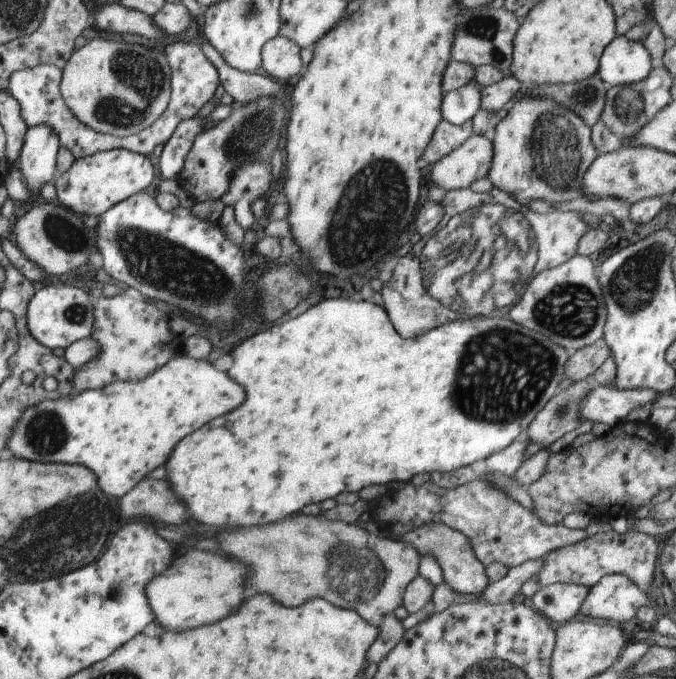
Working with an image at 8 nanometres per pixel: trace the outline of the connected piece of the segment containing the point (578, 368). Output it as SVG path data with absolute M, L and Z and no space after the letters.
M595 343L571 352L564 366L565 378L570 378L572 382L584 380L590 374L594 374L610 355L608 346L598 346Z

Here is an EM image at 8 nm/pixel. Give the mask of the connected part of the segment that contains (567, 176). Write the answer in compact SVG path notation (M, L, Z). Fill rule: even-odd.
M524 95L515 101L508 109L508 114L496 126L492 142L493 159L487 176L493 188L508 192L524 207L533 199L543 199L550 203L584 197L582 178L588 166L600 155L592 142L591 127L580 116L562 104L540 96Z

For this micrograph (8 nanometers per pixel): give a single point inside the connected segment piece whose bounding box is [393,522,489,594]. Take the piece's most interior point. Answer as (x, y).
(462, 571)

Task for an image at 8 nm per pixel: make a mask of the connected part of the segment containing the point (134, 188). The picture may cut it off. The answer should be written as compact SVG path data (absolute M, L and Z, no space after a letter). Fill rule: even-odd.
M116 148L75 159L71 167L56 180L54 187L57 193L56 200L63 202L70 210L86 216L90 214L100 216L122 200L126 201L136 192L148 188L152 180L154 180L154 166L146 156L126 148Z

